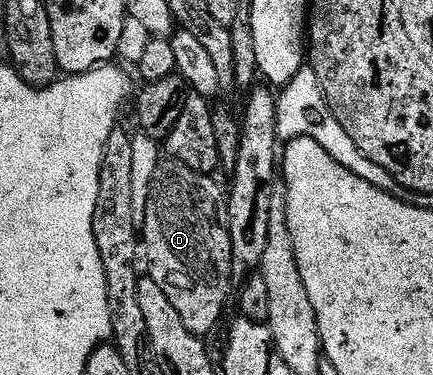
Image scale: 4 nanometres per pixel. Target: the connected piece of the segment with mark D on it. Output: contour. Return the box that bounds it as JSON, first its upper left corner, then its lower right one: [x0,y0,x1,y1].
[140,158,232,338]

